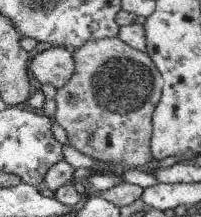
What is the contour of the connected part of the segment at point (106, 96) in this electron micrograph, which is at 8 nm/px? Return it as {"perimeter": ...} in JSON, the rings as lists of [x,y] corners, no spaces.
{"perimeter":[[[118,37],[88,40],[71,52],[74,72],[62,88],[56,89],[53,98],[56,110],[52,122],[64,129],[69,146],[95,159],[99,166],[109,165],[113,174],[121,174],[130,168],[142,170],[152,160],[151,114],[158,104],[163,85],[160,72],[146,53],[130,48]]]}

